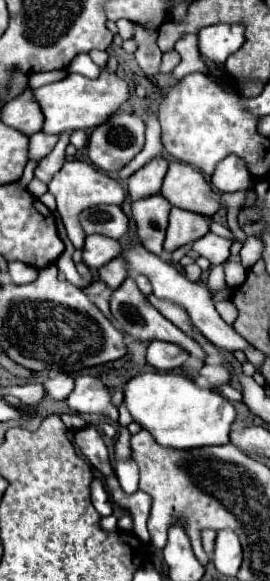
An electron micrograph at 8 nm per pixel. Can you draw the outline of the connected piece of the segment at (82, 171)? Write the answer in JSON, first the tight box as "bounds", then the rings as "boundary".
{"bounds":[49,159,127,249],"boundary":[[[77,159],[65,161],[61,171],[49,183],[49,193],[53,193],[55,199],[57,199],[57,213],[61,215],[67,237],[73,243],[75,249],[81,249],[83,243],[85,243],[85,231],[83,231],[83,227],[79,223],[81,211],[85,211],[85,209],[89,209],[93,205],[101,205],[101,203],[105,203],[105,205],[121,205],[125,201],[125,195],[127,195],[125,187],[117,179],[111,179],[109,175],[97,171],[91,163],[77,161]]]}

